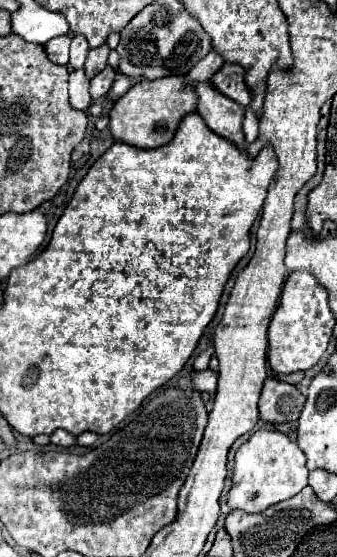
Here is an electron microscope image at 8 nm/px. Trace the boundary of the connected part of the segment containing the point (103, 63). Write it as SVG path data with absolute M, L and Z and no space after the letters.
M107 43L89 51L89 57L87 57L87 63L85 63L85 73L87 73L89 79L95 73L99 73L107 67L107 55L109 55L109 45Z

